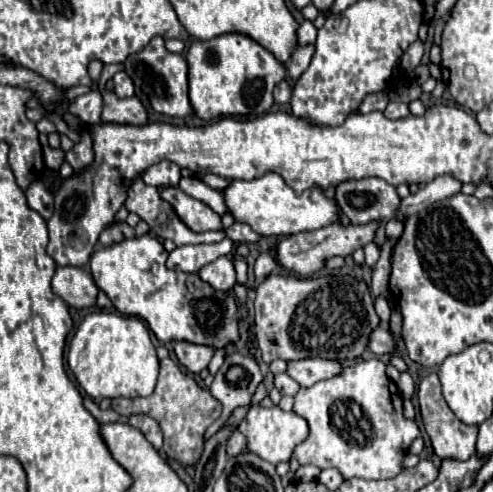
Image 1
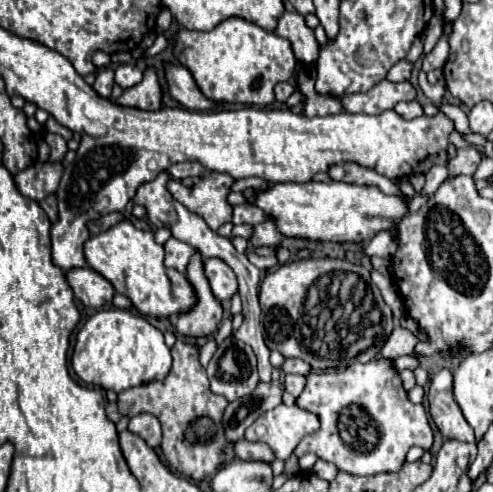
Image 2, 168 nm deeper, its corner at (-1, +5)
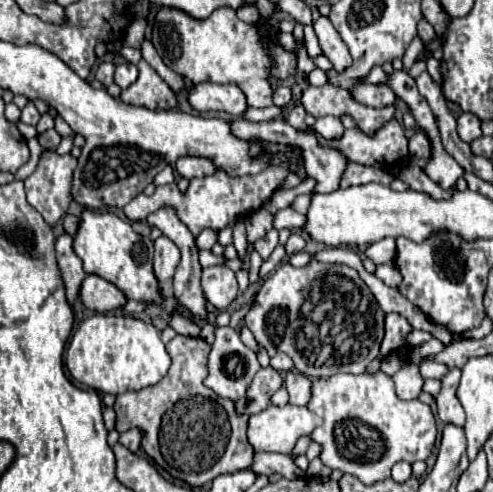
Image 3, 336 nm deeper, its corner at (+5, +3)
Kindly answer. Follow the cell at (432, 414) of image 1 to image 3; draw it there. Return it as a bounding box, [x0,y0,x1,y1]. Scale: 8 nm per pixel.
[436,368,464,426]

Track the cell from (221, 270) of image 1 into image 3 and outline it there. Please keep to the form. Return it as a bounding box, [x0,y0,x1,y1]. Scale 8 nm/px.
[202,266,238,310]

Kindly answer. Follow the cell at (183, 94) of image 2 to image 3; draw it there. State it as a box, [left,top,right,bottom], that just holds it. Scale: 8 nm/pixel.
[190,84,248,116]

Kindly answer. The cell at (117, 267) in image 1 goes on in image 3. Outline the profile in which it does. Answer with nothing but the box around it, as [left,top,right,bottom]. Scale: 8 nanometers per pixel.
[72,208,162,304]

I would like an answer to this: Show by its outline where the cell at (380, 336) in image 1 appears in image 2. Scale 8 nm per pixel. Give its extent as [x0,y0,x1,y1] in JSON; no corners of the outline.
[380,326,418,360]

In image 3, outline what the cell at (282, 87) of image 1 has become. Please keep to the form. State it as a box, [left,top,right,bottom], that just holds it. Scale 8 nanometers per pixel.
[274,86,292,108]

